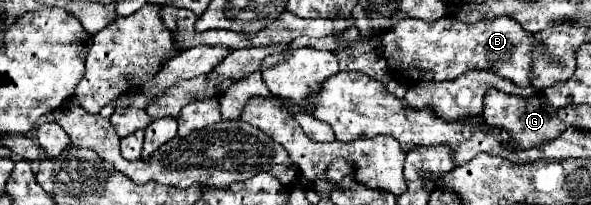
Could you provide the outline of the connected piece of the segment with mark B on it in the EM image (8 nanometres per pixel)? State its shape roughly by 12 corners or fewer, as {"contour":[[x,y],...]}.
{"contour":[[510,17],[398,21],[390,69],[450,81],[474,69],[530,85],[534,39]]}

